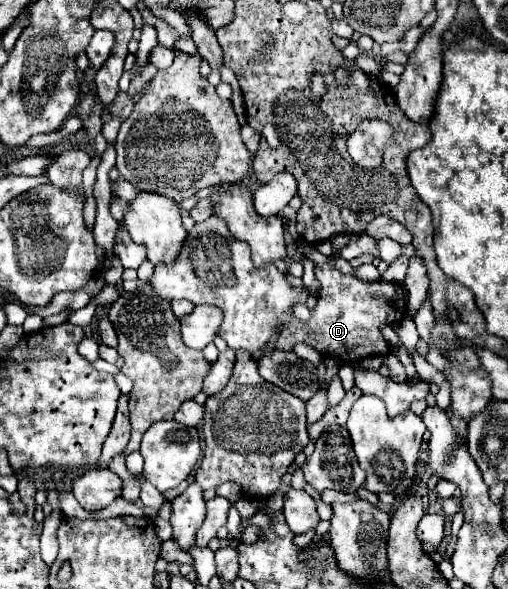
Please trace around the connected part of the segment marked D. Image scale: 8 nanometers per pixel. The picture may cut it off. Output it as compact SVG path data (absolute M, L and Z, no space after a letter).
M329 264L315 266L315 278L321 284L317 308L311 312L311 320L301 324L295 316L283 326L277 348L293 350L295 342L307 342L321 354L333 354L339 360L351 364L359 358L387 354L389 344L381 336L383 324L397 324L405 316L405 292L397 284L389 284L383 280L363 282L353 274L341 274Z

